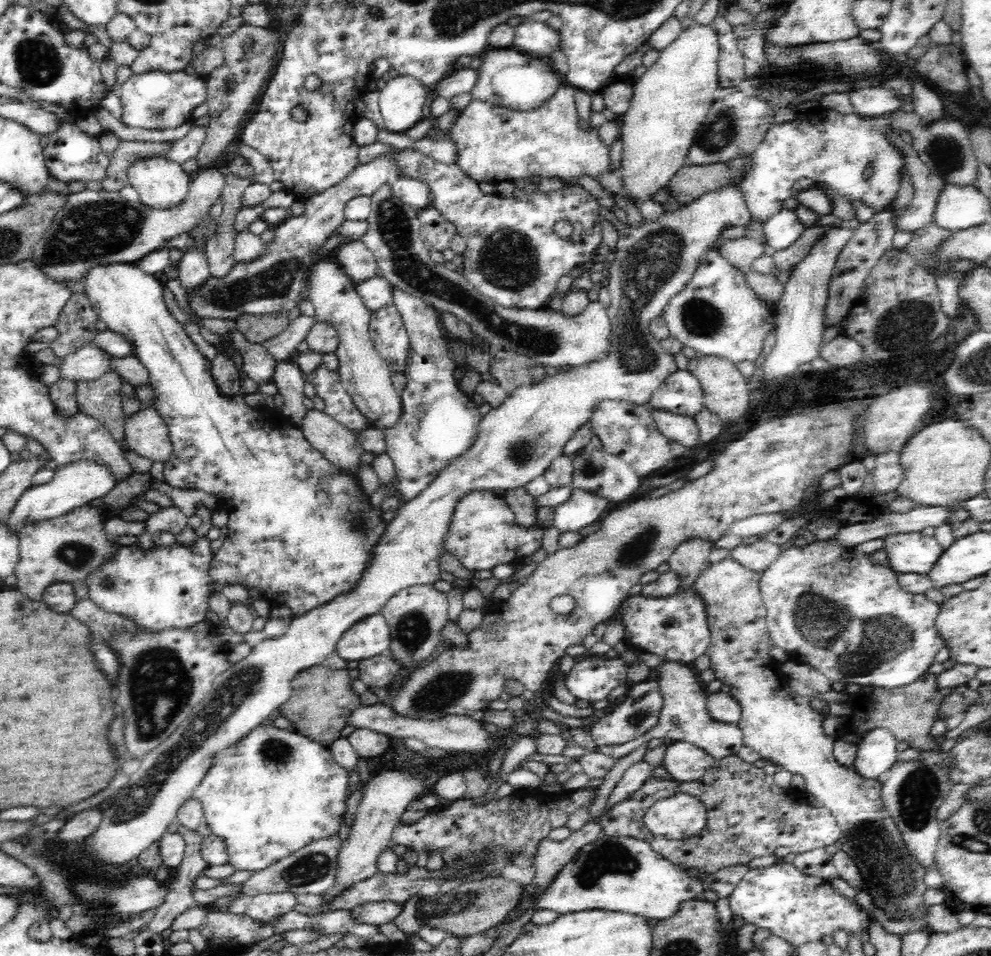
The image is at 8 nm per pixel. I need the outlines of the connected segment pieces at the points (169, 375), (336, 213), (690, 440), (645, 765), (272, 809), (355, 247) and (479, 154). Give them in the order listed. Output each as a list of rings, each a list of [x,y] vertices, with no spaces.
[[[104,264],[104,266],[96,266],[85,272],[83,278],[85,293],[94,307],[95,314],[98,319],[107,324],[107,328],[120,334],[130,343],[131,352],[140,363],[146,367],[147,381],[150,381],[152,388],[156,390],[156,410],[158,410],[159,418],[162,418],[163,424],[167,428],[167,436],[171,442],[171,454],[167,458],[163,466],[163,475],[168,485],[174,488],[200,488],[204,492],[216,494],[220,506],[224,510],[228,510],[229,522],[227,527],[230,536],[224,540],[224,546],[219,546],[218,552],[213,555],[212,562],[209,566],[209,575],[214,582],[218,583],[220,589],[225,584],[242,584],[246,586],[256,586],[262,590],[262,597],[273,607],[286,606],[292,610],[292,616],[298,617],[309,612],[310,609],[324,606],[330,603],[330,600],[337,599],[338,596],[349,594],[349,592],[357,590],[357,584],[362,580],[364,572],[368,570],[370,562],[376,553],[376,546],[380,544],[380,538],[384,536],[387,528],[386,522],[380,518],[382,512],[372,508],[370,502],[364,498],[364,489],[361,488],[360,481],[354,477],[352,473],[345,472],[330,460],[326,460],[318,449],[315,449],[308,439],[304,436],[300,426],[294,425],[290,418],[282,414],[281,411],[274,408],[255,409],[250,407],[244,401],[244,395],[228,396],[223,395],[217,387],[216,381],[213,379],[211,372],[211,363],[202,355],[199,348],[184,331],[184,327],[174,319],[174,316],[168,311],[168,306],[162,297],[162,277],[142,272],[137,264]]]
[[[390,159],[372,160],[370,164],[359,164],[350,175],[342,180],[342,183],[336,184],[333,188],[328,188],[321,194],[312,196],[304,202],[304,212],[301,215],[292,214],[282,224],[275,229],[275,236],[271,242],[266,244],[266,252],[254,262],[248,264],[234,264],[230,272],[225,277],[214,277],[210,275],[206,282],[201,286],[201,290],[196,295],[190,296],[183,294],[188,299],[189,309],[197,318],[226,318],[235,320],[240,314],[272,314],[281,310],[292,310],[297,305],[300,296],[300,288],[306,284],[306,271],[314,262],[320,260],[320,250],[318,248],[332,236],[333,232],[345,220],[346,203],[358,196],[372,197],[380,186],[393,184],[401,176],[395,169],[396,165]]]
[[[650,408],[652,419],[657,429],[671,441],[682,446],[696,448],[698,446],[698,425],[693,418],[682,413],[668,412],[665,409]]]
[[[642,759],[635,764],[632,764],[622,775],[617,782],[615,788],[612,790],[607,804],[604,809],[604,813],[611,809],[611,806],[626,800],[633,792],[636,792],[647,779],[652,776],[655,766],[650,765],[648,761]]]
[[[263,724],[252,729],[246,737],[240,738],[238,742],[226,745],[224,748],[219,749],[218,752],[211,754],[211,764],[207,766],[206,773],[203,774],[202,780],[196,786],[193,797],[202,803],[204,822],[207,823],[210,832],[214,833],[214,836],[221,836],[228,845],[229,865],[237,872],[250,871],[254,873],[262,871],[264,868],[269,868],[275,862],[294,854],[300,848],[304,848],[304,846],[308,846],[308,844],[312,844],[316,840],[338,834],[338,830],[342,826],[342,820],[344,820],[344,812],[346,812],[346,799],[351,795],[350,792],[346,795],[348,777],[348,771],[334,760],[328,746],[325,747],[314,742],[296,731],[291,731],[290,729],[280,730],[274,725]]]
[[[347,239],[339,248],[337,262],[355,284],[377,275],[375,257],[362,239]]]
[[[561,85],[558,90],[534,112],[518,112],[512,109],[473,100],[458,114],[454,126],[450,128],[450,141],[456,145],[458,160],[456,165],[470,177],[493,186],[502,182],[514,183],[516,180],[532,181],[533,177],[558,178],[566,186],[576,186],[582,176],[596,180],[601,174],[610,174],[610,147],[600,139],[599,128],[581,128],[579,111],[576,106],[576,91],[570,85]]]

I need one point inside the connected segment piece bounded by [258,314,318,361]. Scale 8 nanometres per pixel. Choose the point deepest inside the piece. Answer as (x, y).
(282, 346)

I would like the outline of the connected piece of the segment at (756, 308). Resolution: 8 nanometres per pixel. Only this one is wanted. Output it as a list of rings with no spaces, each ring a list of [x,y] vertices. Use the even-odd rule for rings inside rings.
[[[718,249],[710,251],[702,259],[700,266],[694,271],[693,278],[673,299],[669,300],[662,315],[670,336],[677,338],[683,346],[693,348],[699,356],[722,357],[733,363],[758,360],[764,350],[764,338],[775,329],[776,320],[773,305],[760,299],[750,288],[746,273],[725,260]]]

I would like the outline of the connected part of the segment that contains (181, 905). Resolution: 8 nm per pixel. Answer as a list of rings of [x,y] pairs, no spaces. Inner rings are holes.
[[[176,822],[173,829],[184,837],[187,847],[182,862],[173,872],[175,877],[168,895],[165,896],[165,902],[156,908],[154,918],[146,924],[150,931],[159,935],[166,928],[170,928],[171,922],[180,913],[197,906],[193,897],[194,881],[208,867],[201,853],[203,836],[196,830],[186,830]]]

